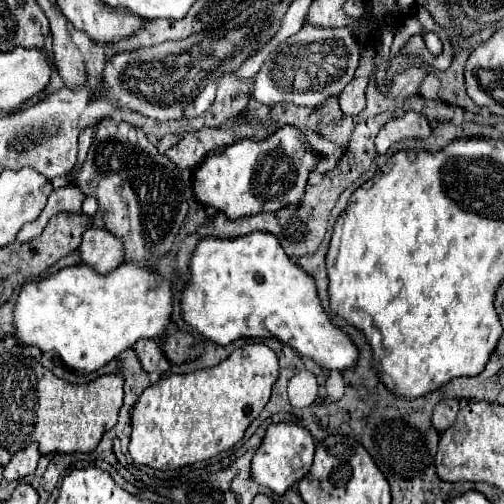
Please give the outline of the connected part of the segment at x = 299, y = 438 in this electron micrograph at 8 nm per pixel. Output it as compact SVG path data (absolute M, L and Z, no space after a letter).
M277 423L269 425L263 443L257 447L251 463L251 477L255 483L269 487L275 495L283 495L291 485L299 483L311 469L315 453L313 435L293 423Z

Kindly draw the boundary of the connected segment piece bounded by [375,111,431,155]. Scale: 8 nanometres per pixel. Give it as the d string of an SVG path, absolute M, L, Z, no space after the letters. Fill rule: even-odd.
M407 111L405 115L393 117L391 121L385 123L385 127L379 131L375 139L375 147L379 155L385 155L393 143L399 143L405 139L427 139L429 135L431 135L431 127L427 119L419 113Z

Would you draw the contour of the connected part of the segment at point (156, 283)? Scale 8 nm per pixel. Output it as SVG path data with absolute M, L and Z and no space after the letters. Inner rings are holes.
M121 263L107 275L97 275L87 265L65 267L47 279L31 281L23 285L17 303L13 307L15 339L25 347L37 347L41 353L55 353L65 367L77 375L89 375L95 369L107 365L125 349L133 347L139 339L153 339L161 335L171 317L171 287L163 283L157 271L147 271L139 265Z

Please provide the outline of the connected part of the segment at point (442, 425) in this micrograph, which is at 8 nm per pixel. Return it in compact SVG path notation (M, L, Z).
M443 399L437 403L437 407L433 411L433 427L439 433L443 433L455 425L457 415L459 415L459 401L457 399Z

